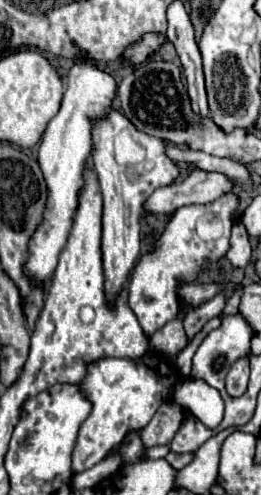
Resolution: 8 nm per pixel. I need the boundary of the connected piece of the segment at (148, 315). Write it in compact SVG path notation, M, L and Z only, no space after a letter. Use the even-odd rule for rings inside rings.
M226 193L220 199L208 205L188 205L180 207L164 233L156 241L154 249L144 255L132 271L128 283L128 305L134 311L142 331L146 337L152 337L160 327L164 327L170 319L174 319L178 311L178 293L176 283L180 279L196 279L200 265L210 259L216 261L228 251L228 239L232 229L232 213L238 205L238 197L234 193ZM198 223L204 223L204 235L198 231Z

